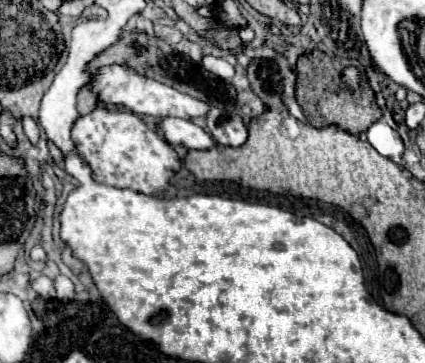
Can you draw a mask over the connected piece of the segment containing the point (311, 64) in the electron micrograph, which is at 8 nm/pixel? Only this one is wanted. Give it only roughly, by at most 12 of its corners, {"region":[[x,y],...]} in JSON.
{"region":[[332,59],[296,63],[296,99],[314,127],[360,135],[382,117],[374,93],[350,93]]}

